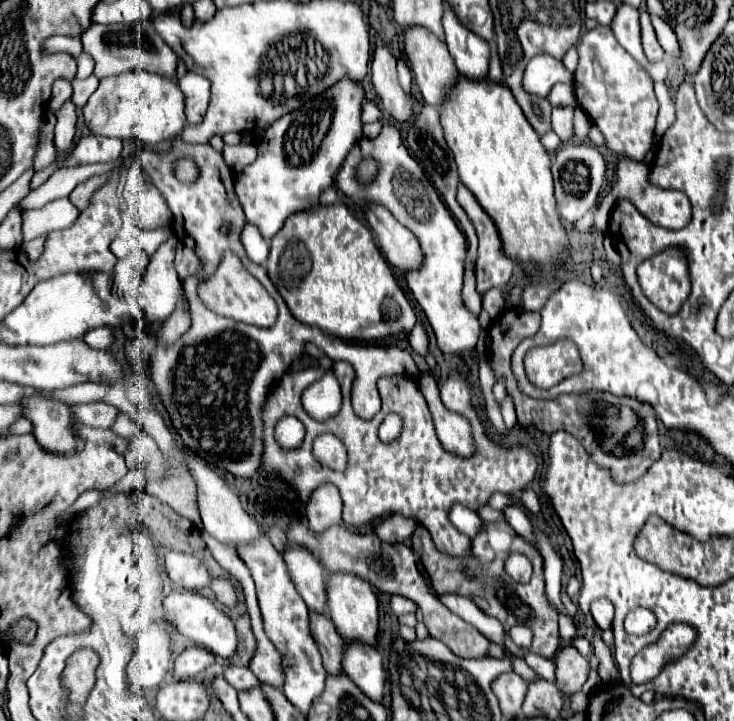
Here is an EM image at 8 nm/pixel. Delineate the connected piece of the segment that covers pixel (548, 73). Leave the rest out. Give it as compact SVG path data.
M538 55L528 63L524 73L524 87L530 95L548 97L556 83L572 83L572 73L566 71L562 61L556 61L550 55Z

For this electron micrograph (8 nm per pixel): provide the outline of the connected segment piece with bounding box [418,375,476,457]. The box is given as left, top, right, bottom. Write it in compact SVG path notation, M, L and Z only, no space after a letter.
M422 375L418 387L428 403L436 433L447 451L469 457L476 451L471 426L466 418L451 412L440 401L440 389L432 375Z

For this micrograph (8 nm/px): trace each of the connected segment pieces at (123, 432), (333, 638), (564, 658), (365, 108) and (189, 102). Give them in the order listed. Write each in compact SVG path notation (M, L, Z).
M119 412L111 430L117 436L125 439L131 436L136 436L140 432L138 427L134 423L132 423L129 416L122 412Z
M310 611L310 631L314 641L318 643L322 661L324 661L324 669L330 673L342 673L342 639L334 627L334 623L330 621L328 615L324 613L316 613Z
M564 645L556 655L556 687L564 697L572 697L588 679L588 659L572 645Z
M364 103L362 105L362 123L370 123L378 119L380 119L380 109L374 103Z
M188 71L178 81L186 97L186 125L198 125L208 109L210 101L210 81L198 73Z

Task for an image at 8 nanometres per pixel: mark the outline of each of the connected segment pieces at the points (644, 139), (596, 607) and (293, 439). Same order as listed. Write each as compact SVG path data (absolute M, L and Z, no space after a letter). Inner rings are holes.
M598 25L588 31L578 43L578 55L580 61L574 73L574 93L580 107L604 133L608 149L634 161L642 161L652 145L660 107L654 95L654 81L632 55L618 45L610 27Z
M600 599L600 601L594 601L592 603L592 609L590 609L596 625L600 629L610 629L614 617L614 607L610 605L610 601L606 599Z
M292 417L288 421L280 421L278 427L276 427L276 439L278 439L278 443L282 447L288 447L288 449L298 447L302 443L302 439L304 439L302 423L296 417Z

